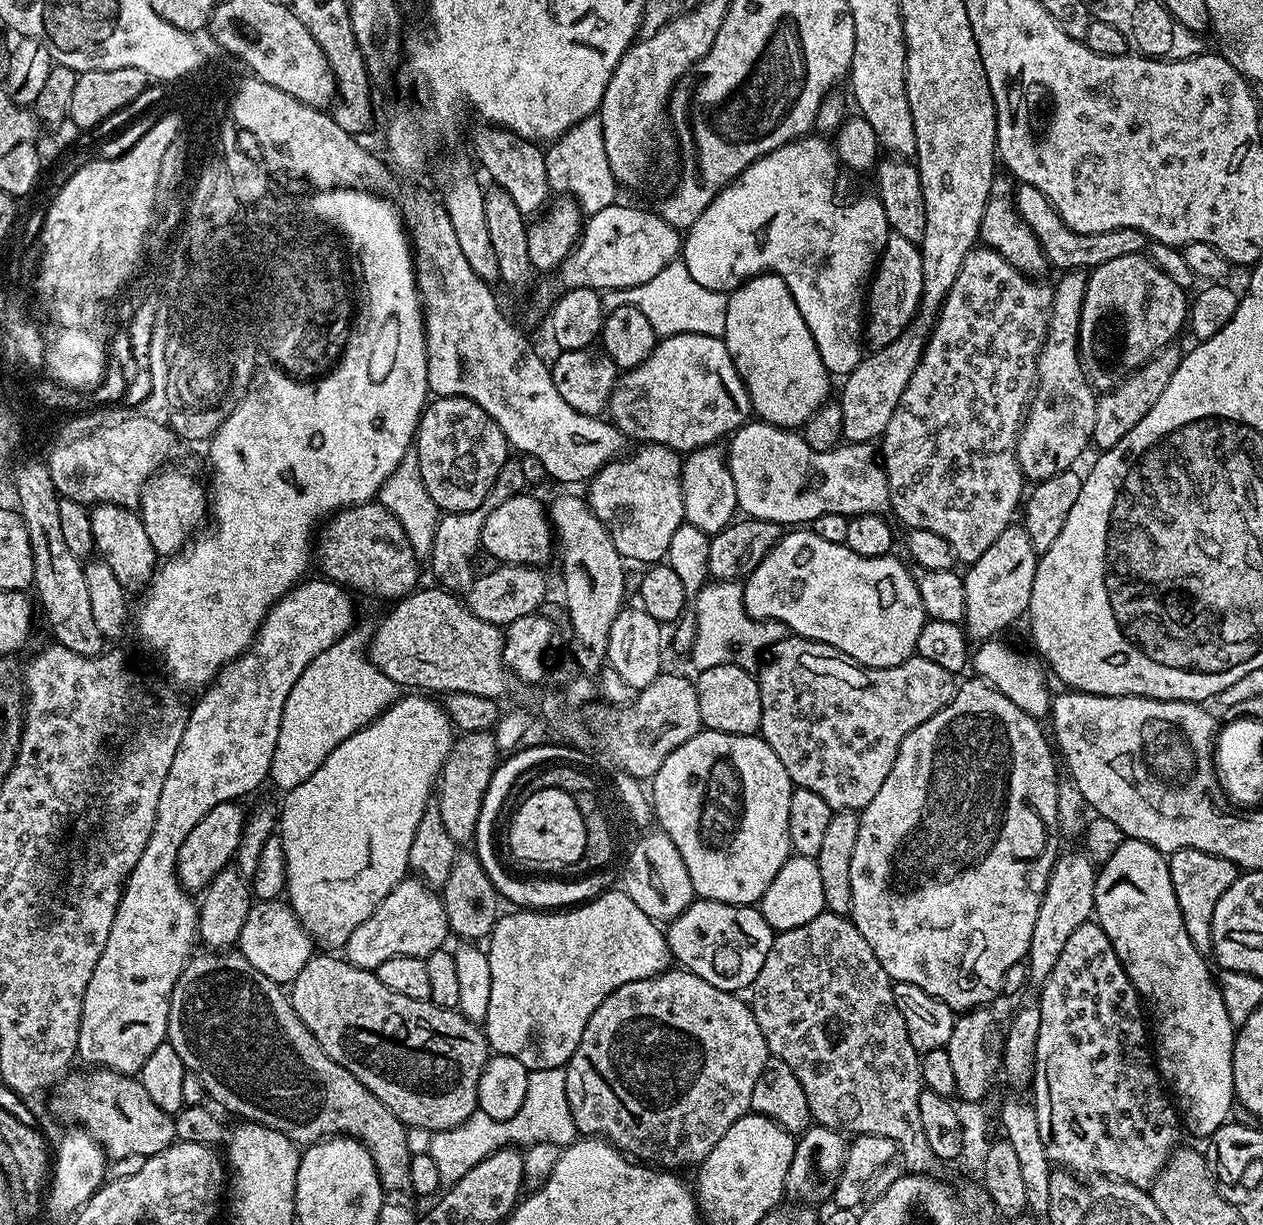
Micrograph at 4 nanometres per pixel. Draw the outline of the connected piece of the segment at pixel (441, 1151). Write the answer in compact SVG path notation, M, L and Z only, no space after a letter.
M547 1068L537 1072L529 1071L529 1085L526 1087L526 1098L521 1109L508 1121L495 1121L489 1115L477 1110L466 1118L456 1128L451 1128L449 1132L433 1132L428 1153L430 1158L434 1158L434 1163L438 1165L438 1178L441 1185L447 1186L458 1182L464 1174L474 1170L478 1162L489 1156L491 1152L496 1152L500 1148L509 1146L529 1146L536 1143L554 1143L559 1146L575 1144L578 1133L574 1126L574 1118L570 1114L570 1102L566 1102L566 1074L564 1068Z

